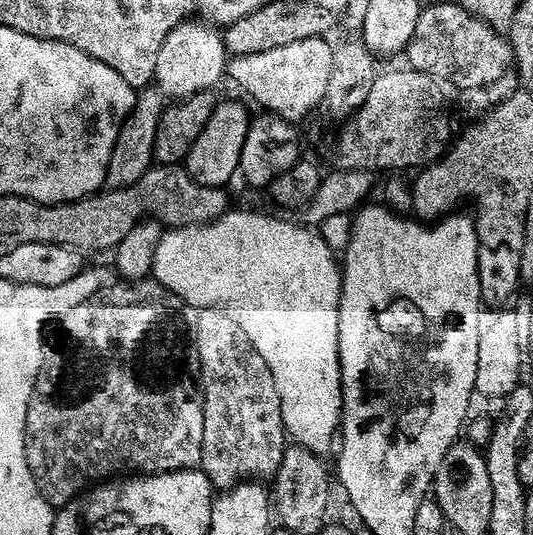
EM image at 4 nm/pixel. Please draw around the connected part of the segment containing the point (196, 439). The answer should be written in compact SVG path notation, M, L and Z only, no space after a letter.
M154 281L128 283L116 282L101 289L77 309L69 309L58 320L59 332L50 336L49 346L43 353L43 368L39 380L35 382L35 392L27 414L27 460L29 469L52 508L62 509L78 499L80 495L96 485L102 485L116 477L138 477L141 475L168 475L174 471L193 471L203 462L203 438L205 437L205 409L201 390L199 370L199 346L197 345L197 325L199 317L196 308L190 307L181 297Z

